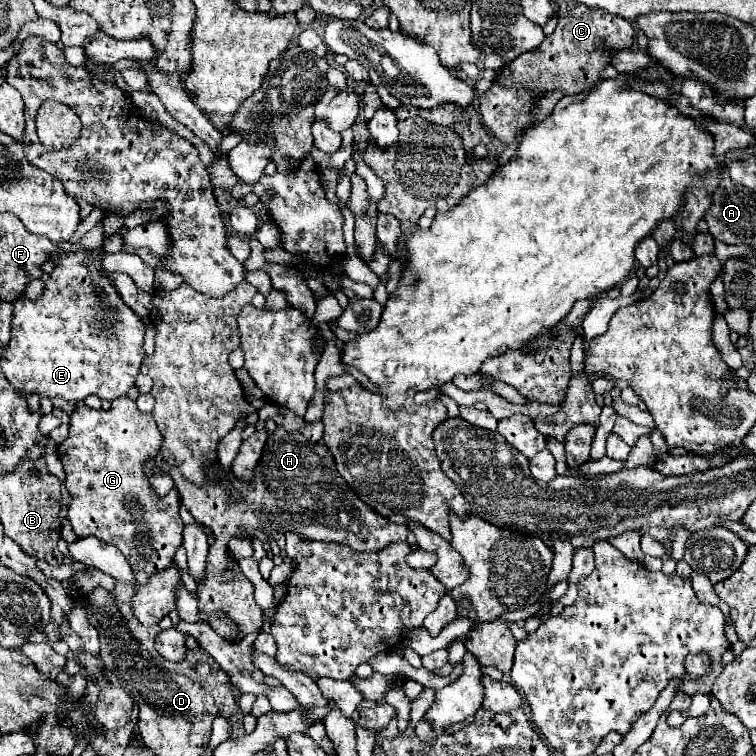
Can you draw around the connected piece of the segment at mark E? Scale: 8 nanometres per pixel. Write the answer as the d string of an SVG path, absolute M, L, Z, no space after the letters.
M59 246L53 250L53 254L47 260L55 260L55 268L49 274L49 280L45 282L45 290L41 294L41 298L37 298L37 302L25 302L25 298L17 298L17 302L13 302L13 320L11 320L11 340L7 344L7 348L3 350L1 356L1 370L5 374L5 378L19 388L25 398L29 398L29 394L33 390L39 392L39 396L47 396L47 398L55 398L61 396L69 402L79 402L85 400L87 396L95 394L101 400L115 400L119 396L125 396L129 392L129 388L135 384L135 376L139 374L141 362L143 362L143 336L145 336L145 326L141 322L141 318L129 310L129 306L125 306L125 302L121 302L121 296L117 294L117 290L113 290L113 282L109 282L109 278L101 276L103 274L103 266L101 266L101 258L105 256L103 248L97 250L87 250L87 248L79 248L79 250L71 250L71 252L63 252Z

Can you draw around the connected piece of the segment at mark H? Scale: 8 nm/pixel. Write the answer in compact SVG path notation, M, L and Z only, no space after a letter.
M277 426L267 438L263 456L247 484L233 472L225 472L223 482L211 480L209 486L183 482L179 484L179 492L191 516L209 526L215 540L221 542L229 542L231 538L251 540L255 530L267 534L293 532L307 540L345 544L355 552L377 552L391 542L407 538L407 526L391 524L357 498L337 472L333 454L329 454L325 444L313 444L303 434L287 432L283 426Z

